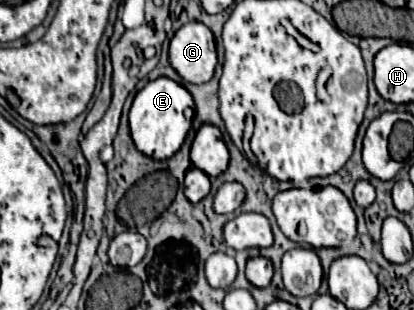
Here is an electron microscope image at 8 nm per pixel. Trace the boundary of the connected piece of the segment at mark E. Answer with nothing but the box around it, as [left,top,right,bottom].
[129,77,195,159]

